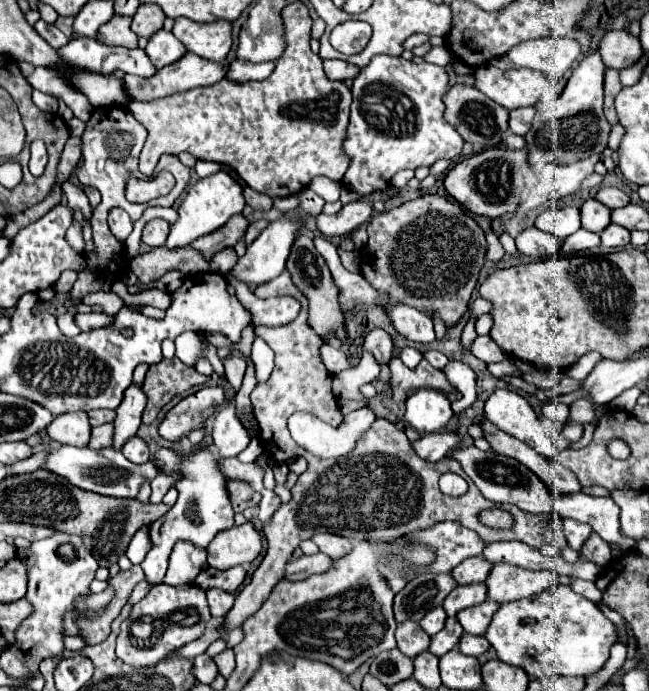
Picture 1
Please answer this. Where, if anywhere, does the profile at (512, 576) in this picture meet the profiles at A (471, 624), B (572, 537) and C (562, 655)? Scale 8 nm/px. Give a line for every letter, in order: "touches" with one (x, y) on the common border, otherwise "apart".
A: touches (493, 600)
B: apart
C: touches (529, 596)

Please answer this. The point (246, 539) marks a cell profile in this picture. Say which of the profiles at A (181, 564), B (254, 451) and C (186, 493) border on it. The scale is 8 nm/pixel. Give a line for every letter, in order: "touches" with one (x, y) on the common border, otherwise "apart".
A: touches (207, 556)
B: apart
C: touches (219, 532)

